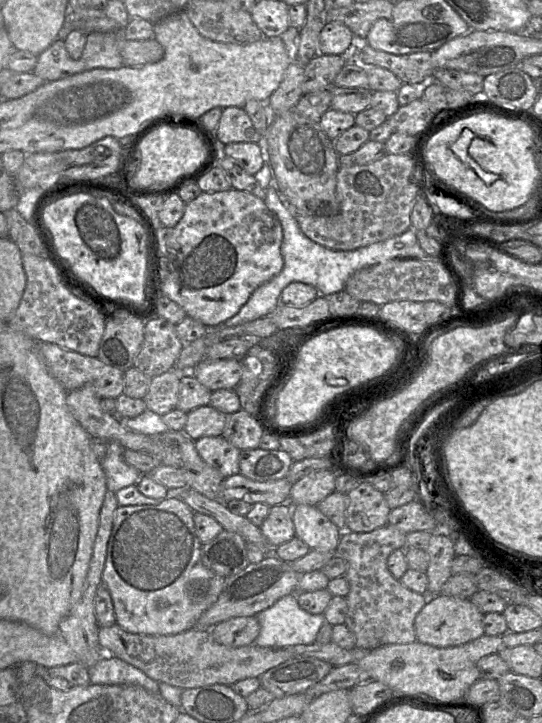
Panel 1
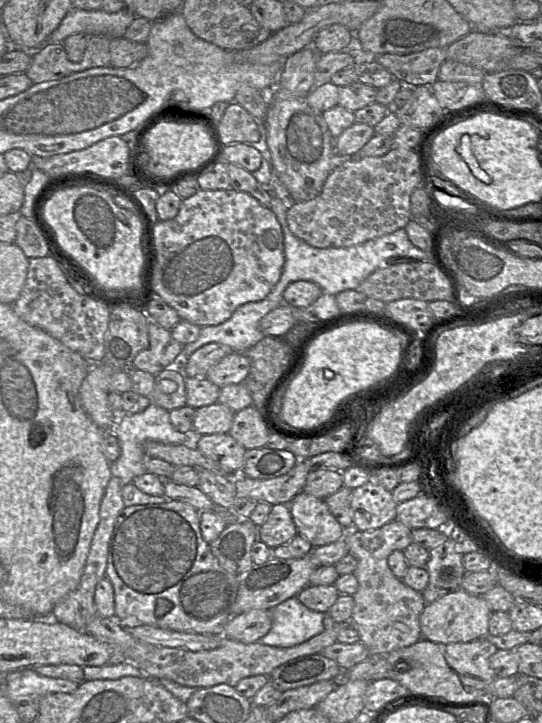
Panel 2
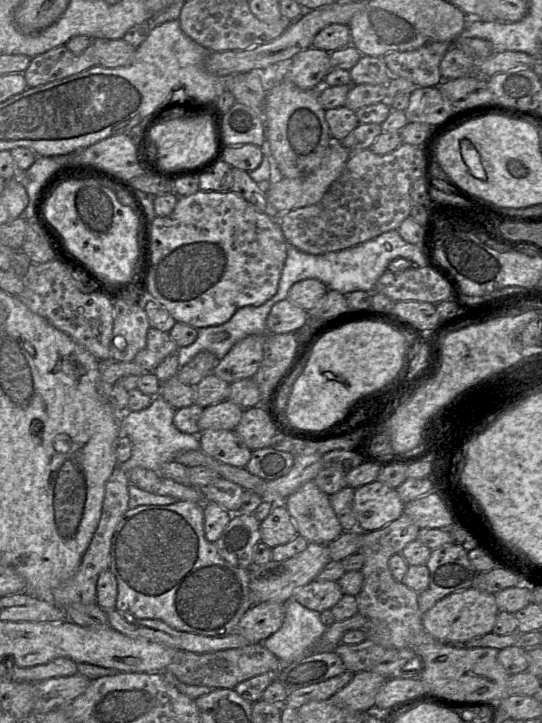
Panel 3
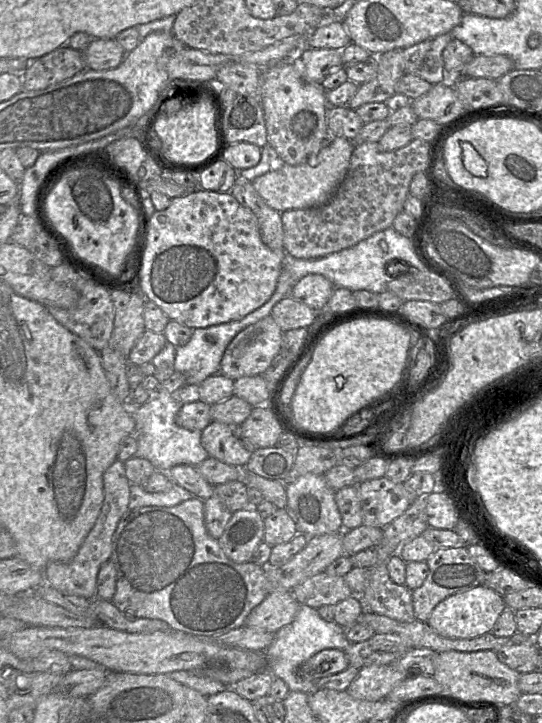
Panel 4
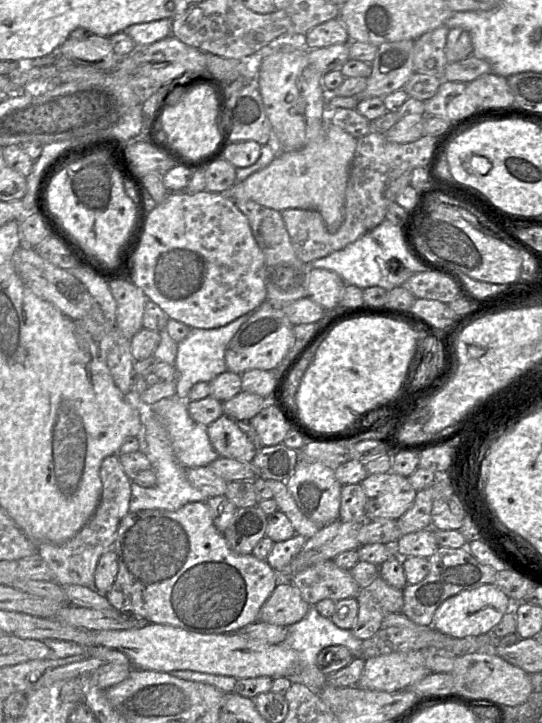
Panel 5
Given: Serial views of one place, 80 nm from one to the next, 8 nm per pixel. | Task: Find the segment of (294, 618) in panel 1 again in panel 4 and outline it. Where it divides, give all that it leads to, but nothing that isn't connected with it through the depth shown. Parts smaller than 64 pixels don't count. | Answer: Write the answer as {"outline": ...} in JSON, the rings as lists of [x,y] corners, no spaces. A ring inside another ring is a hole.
{"outline":[[[300,605],[293,622],[282,627],[275,633],[274,641],[265,651],[268,670],[275,678],[282,679],[288,685],[290,691],[314,694],[323,689],[315,685],[315,681],[320,681],[323,678],[304,682],[296,677],[296,668],[320,651],[326,649],[346,651],[352,644],[355,643],[351,643],[346,638],[346,629],[337,625],[334,621],[327,622],[323,620],[317,609],[307,605]]]}

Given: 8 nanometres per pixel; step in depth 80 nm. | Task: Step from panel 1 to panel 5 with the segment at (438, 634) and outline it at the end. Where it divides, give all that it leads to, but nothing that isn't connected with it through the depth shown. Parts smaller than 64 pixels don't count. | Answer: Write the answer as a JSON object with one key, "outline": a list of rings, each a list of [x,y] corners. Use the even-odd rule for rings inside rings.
{"outline":[[[483,584],[447,598],[434,613],[432,627],[456,638],[490,633],[503,615],[513,607],[512,600],[495,584]]]}

